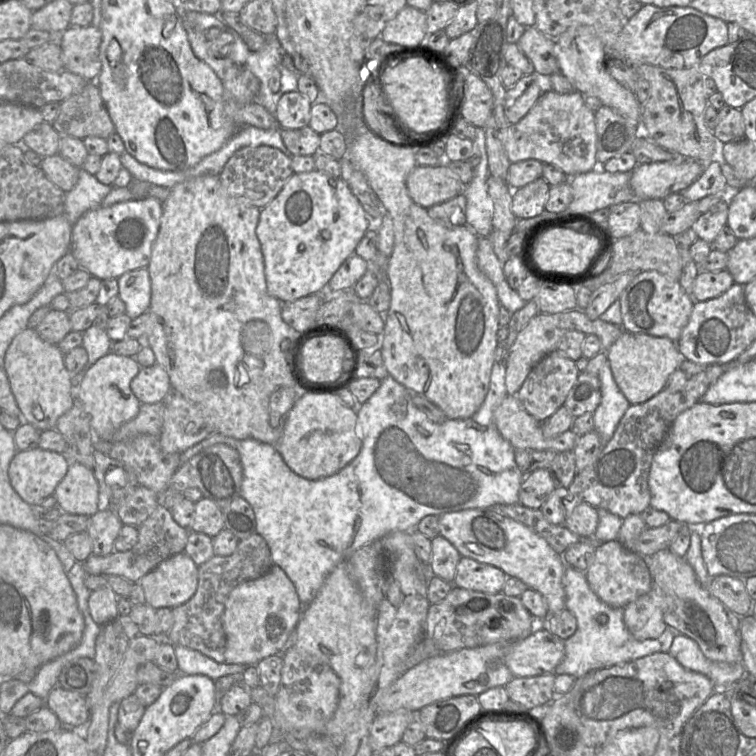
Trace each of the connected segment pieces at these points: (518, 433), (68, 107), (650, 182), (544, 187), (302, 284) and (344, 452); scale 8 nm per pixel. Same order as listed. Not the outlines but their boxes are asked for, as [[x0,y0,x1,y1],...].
[[493,395,580,453],[52,82,115,139],[630,157,707,200],[511,177,550,219],[256,170,372,304],[276,394,362,480]]

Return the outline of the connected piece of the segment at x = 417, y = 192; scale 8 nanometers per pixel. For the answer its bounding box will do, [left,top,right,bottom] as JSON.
[406,164,464,209]

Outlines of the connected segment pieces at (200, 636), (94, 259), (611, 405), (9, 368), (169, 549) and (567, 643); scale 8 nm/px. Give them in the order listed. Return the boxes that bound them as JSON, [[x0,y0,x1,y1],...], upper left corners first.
[[165,533,273,663],[70,197,162,280],[593,361,631,448],[3,328,73,431],[83,504,189,583],[553,566,676,678]]

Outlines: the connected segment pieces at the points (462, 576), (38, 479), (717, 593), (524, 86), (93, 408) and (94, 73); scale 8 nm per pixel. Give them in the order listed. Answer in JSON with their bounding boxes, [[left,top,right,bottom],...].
[[452,557,507,594],[8,447,69,505],[708,575,752,616],[504,73,550,124],[76,352,141,441],[59,26,102,81]]

